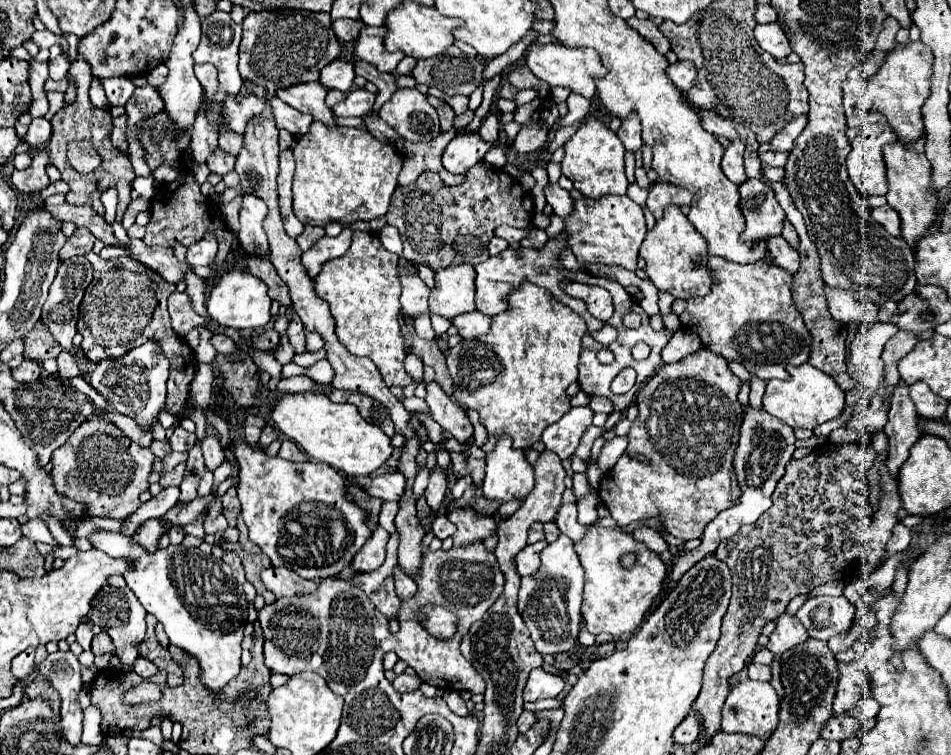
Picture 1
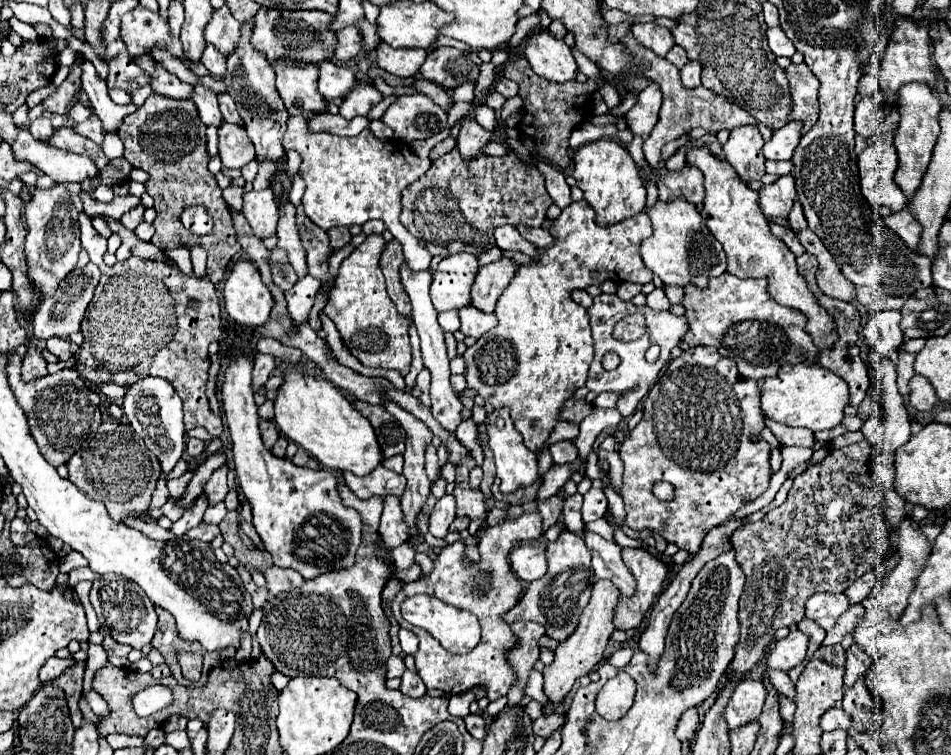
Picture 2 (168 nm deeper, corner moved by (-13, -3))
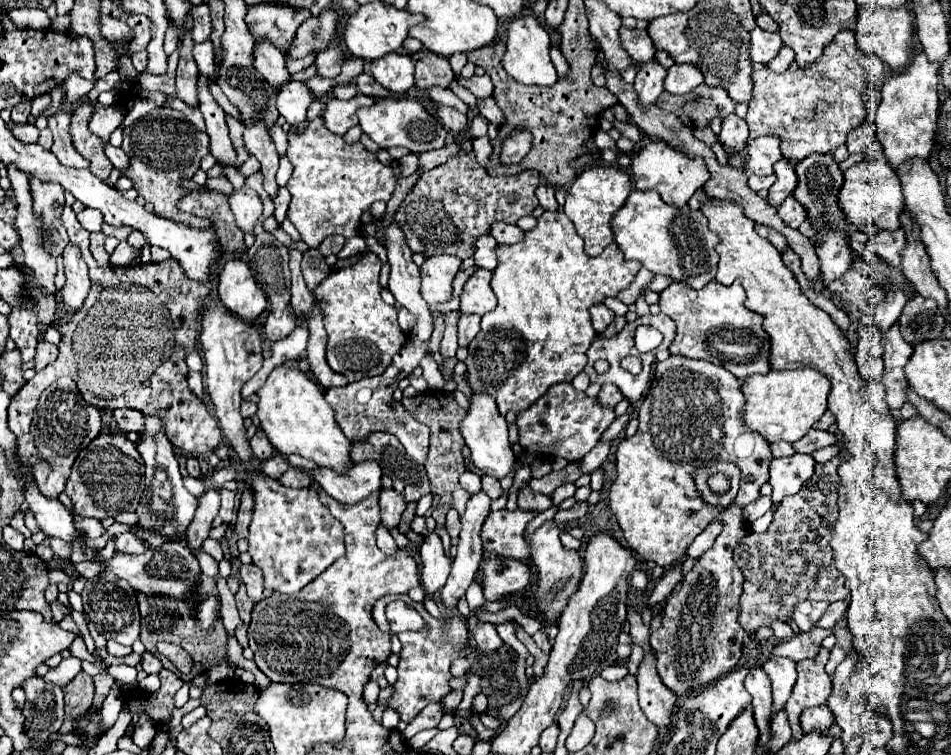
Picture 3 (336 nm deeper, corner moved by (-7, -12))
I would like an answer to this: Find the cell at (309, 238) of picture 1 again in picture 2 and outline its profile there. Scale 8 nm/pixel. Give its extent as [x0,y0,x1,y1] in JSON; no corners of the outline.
[327,228,351,248]

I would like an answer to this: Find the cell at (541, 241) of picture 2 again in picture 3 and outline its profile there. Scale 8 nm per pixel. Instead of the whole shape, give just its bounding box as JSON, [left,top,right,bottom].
[491,221,523,245]

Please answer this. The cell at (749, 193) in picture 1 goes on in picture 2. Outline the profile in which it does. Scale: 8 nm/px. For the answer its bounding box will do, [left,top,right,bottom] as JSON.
[759,176,795,222]

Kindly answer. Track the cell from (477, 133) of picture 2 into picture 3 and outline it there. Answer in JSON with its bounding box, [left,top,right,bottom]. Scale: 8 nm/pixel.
[437,105,467,133]

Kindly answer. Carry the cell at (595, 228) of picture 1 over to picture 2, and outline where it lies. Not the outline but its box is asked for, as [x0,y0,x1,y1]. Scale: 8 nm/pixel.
[463,200,653,452]

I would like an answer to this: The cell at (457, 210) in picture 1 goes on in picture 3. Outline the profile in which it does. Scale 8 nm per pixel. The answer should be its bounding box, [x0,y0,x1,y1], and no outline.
[395,151,541,259]

